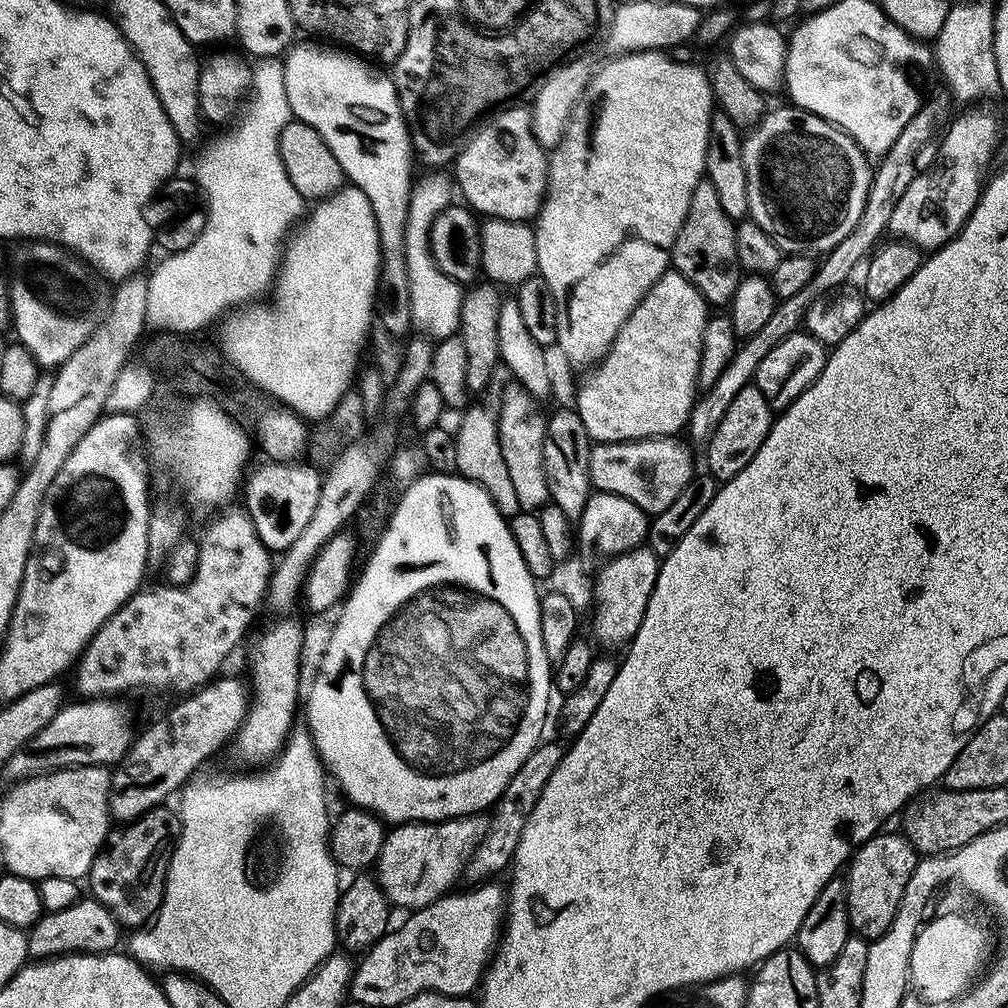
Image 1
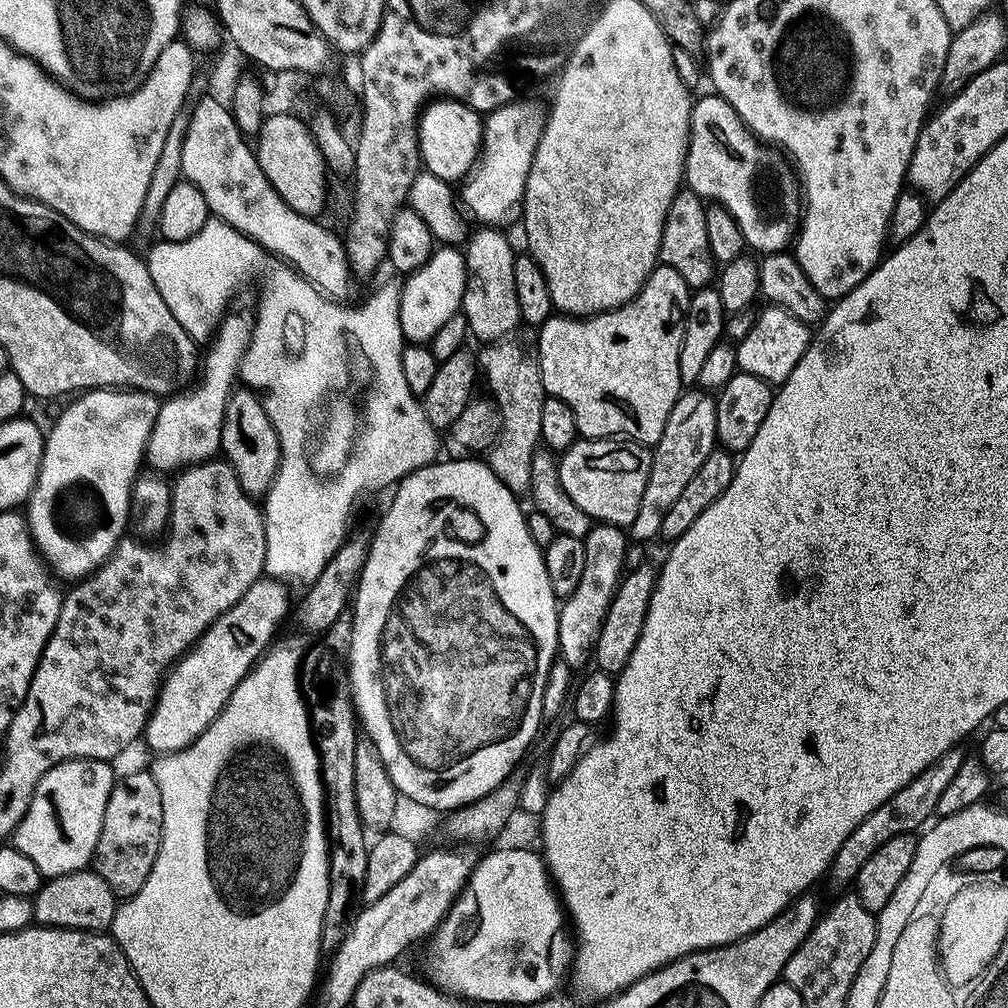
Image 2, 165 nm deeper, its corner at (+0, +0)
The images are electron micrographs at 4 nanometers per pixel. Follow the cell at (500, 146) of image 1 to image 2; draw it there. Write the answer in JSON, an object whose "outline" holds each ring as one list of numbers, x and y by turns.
{"outline":[[436,98,425,104,419,126,420,158,426,171,449,182,463,181,478,159,478,149,484,139,481,113,461,100]]}

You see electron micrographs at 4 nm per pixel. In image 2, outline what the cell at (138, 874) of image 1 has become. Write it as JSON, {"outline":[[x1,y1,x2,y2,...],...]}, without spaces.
{"outline":[[151,771,128,772,117,779,110,790,110,798,106,802,106,814,102,818,102,830,98,834,96,853,92,855,91,871,97,872,110,886,110,890,118,898,132,896,150,878,150,870,154,870,154,862,158,858,160,839,162,838,162,794,158,794,158,782]]}

